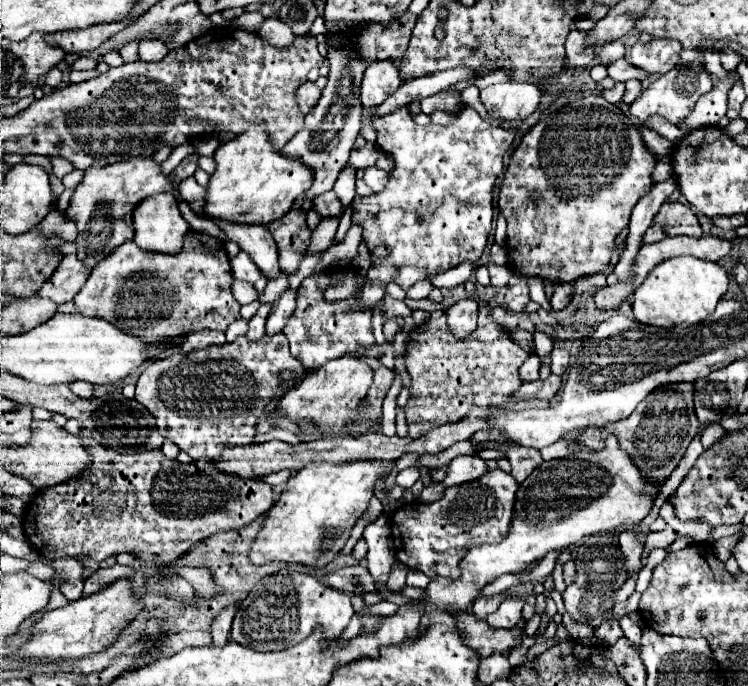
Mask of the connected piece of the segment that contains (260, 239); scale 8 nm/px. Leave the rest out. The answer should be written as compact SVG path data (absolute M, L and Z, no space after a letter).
M222 220L214 222L228 236L228 240L234 240L252 258L252 262L260 268L266 278L280 276L282 270L278 264L278 248L266 226L240 226Z

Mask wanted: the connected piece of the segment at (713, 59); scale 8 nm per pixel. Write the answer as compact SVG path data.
M704 52L704 60L706 60L706 68L708 68L708 72L712 72L712 74L718 76L719 79L726 79L727 72L720 66L720 54L718 52Z

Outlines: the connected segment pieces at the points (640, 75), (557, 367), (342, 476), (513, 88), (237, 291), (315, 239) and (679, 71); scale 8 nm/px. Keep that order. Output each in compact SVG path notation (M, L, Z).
M616 60L612 66L608 66L608 76L616 82L626 82L630 78L636 78L636 80L646 80L648 78L648 72L632 66L628 60Z
M554 346L554 350L550 352L550 360L548 360L548 364L550 364L550 370L552 370L552 374L564 374L566 372L566 368L568 368L570 360L570 353L560 348L559 346Z
M312 462L296 472L284 492L278 494L274 506L266 512L262 530L248 554L250 564L294 562L318 570L326 568L336 554L344 550L356 520L368 510L376 480L388 476L394 466L396 462Z
M520 82L494 84L480 90L480 102L494 120L494 126L500 126L500 122L528 118L538 108L540 96L542 92L538 86Z
M234 280L232 292L234 292L234 298L236 298L240 304L250 304L250 302L258 300L256 288L254 288L252 284L248 284L248 282L242 282L242 280Z
M322 218L320 226L312 232L312 240L310 240L310 246L308 246L306 254L324 252L328 246L332 246L338 222L340 222L340 218Z
M696 66L696 70L688 70L688 68L674 68L668 74L658 76L646 90L644 94L630 104L630 114L640 118L642 122L646 122L650 116L662 116L664 120L668 120L670 124L678 126L680 122L686 120L686 116L694 110L698 98L706 92L712 90L712 82L710 76L702 70L702 66Z

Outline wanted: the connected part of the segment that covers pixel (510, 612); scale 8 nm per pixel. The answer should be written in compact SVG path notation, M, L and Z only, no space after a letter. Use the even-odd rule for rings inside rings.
M518 598L504 600L496 610L496 614L488 616L486 622L492 628L514 628L522 618L522 606L524 606L524 600L518 600Z

